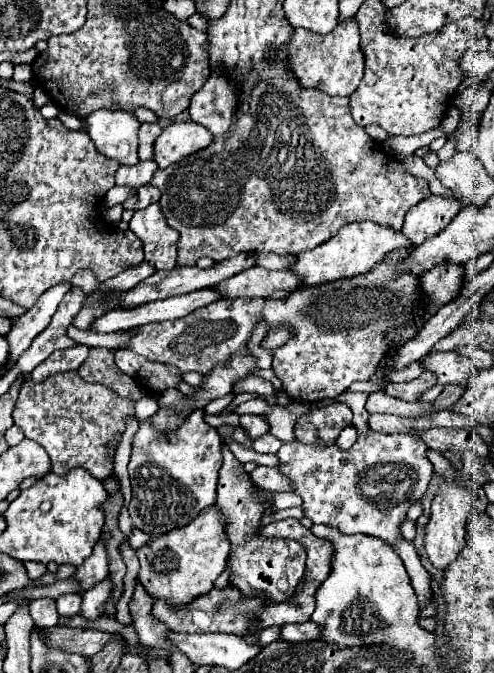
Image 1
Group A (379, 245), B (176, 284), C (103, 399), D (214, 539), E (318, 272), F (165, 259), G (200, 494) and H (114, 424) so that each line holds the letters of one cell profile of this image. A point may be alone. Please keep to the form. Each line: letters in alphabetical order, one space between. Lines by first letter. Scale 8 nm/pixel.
A E
B
C H
D
F
G

